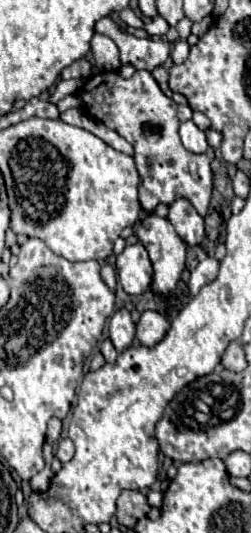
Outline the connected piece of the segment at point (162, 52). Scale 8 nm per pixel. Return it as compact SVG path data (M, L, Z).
M101 17L95 23L95 31L111 37L115 45L119 47L119 59L121 65L133 65L135 69L147 69L153 71L155 67L163 65L169 59L171 43L165 39L137 39L133 35L125 35L119 31L119 25L109 19Z

